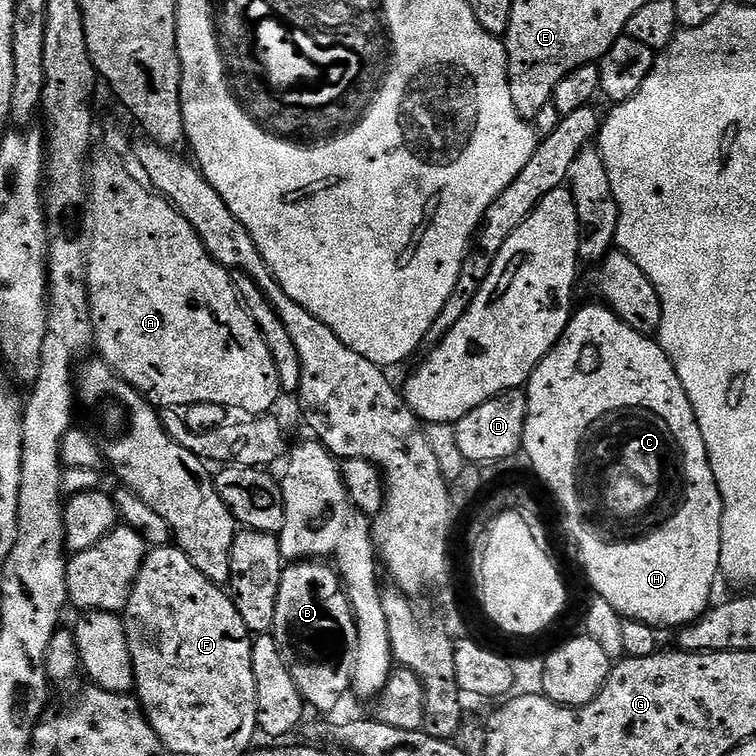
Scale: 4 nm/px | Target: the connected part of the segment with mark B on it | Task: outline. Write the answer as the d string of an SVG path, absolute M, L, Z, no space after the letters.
M308 558L303 562L289 563L285 567L278 586L278 606L274 606L271 635L276 637L282 658L290 670L290 676L294 678L294 686L298 686L309 709L328 712L339 706L344 695L349 695L354 662L358 658L358 626L348 593L344 591L344 582L331 563Z

